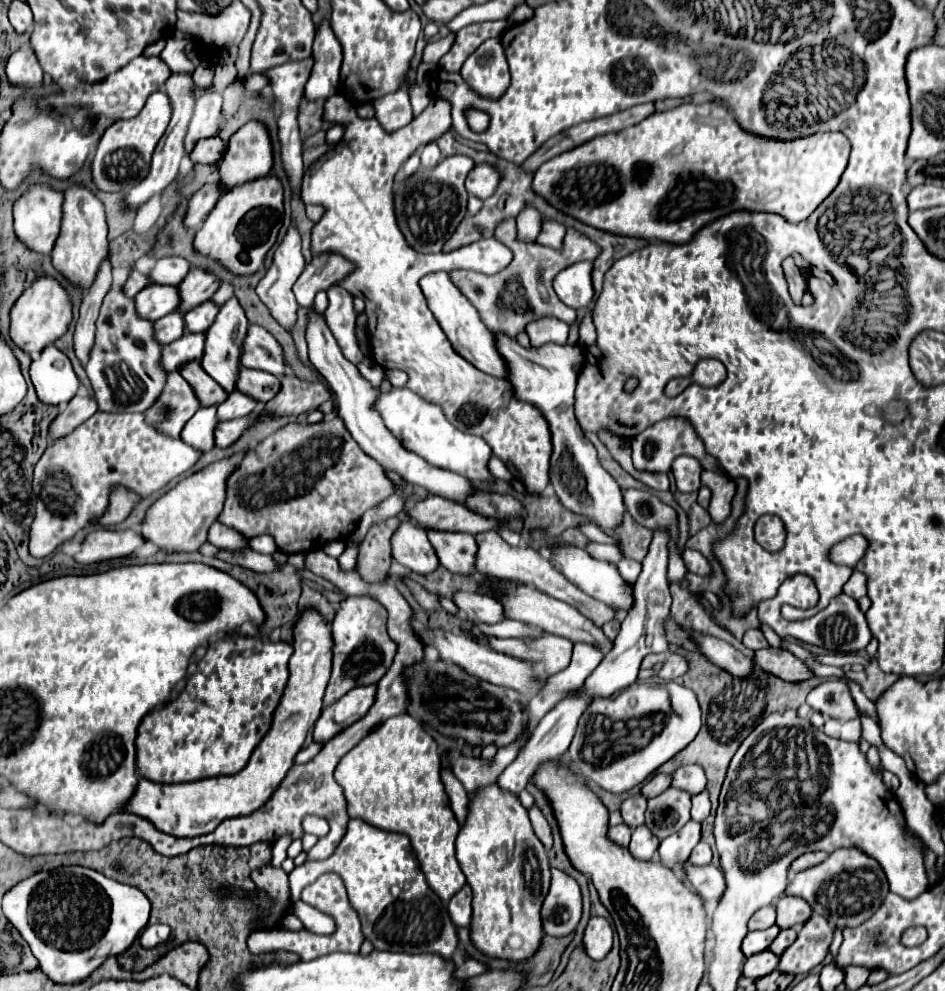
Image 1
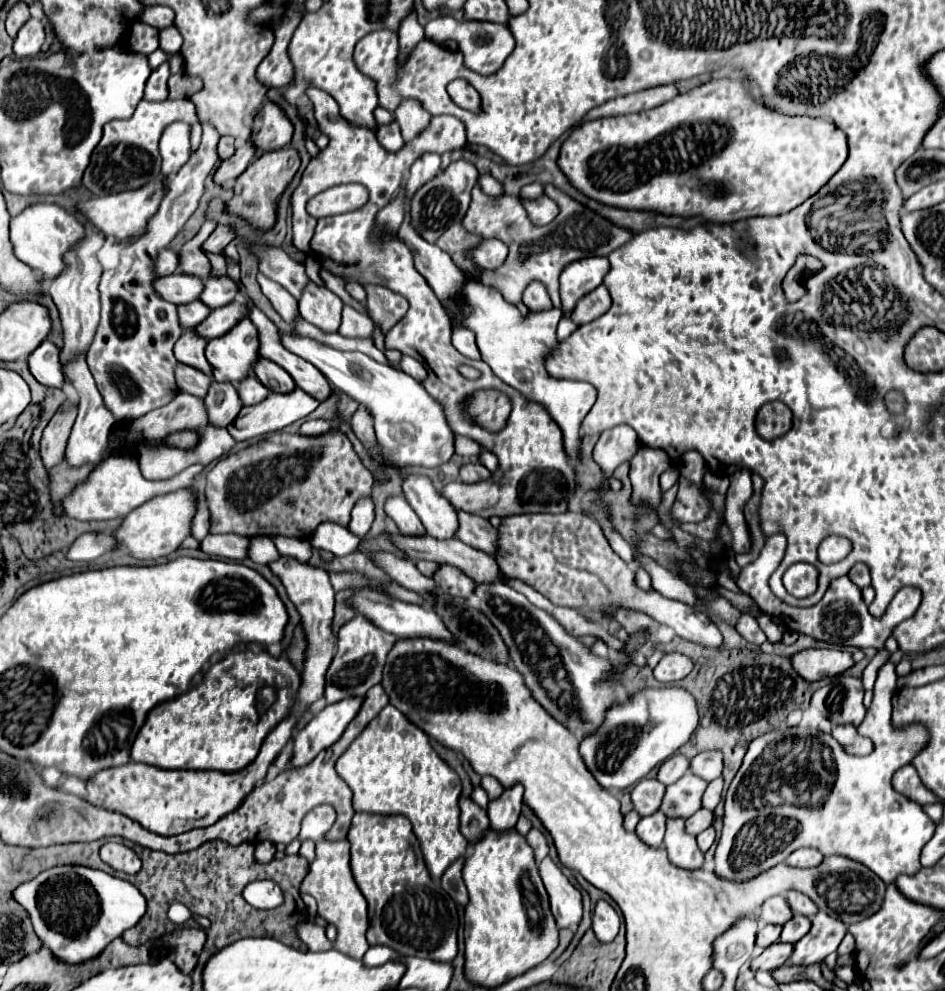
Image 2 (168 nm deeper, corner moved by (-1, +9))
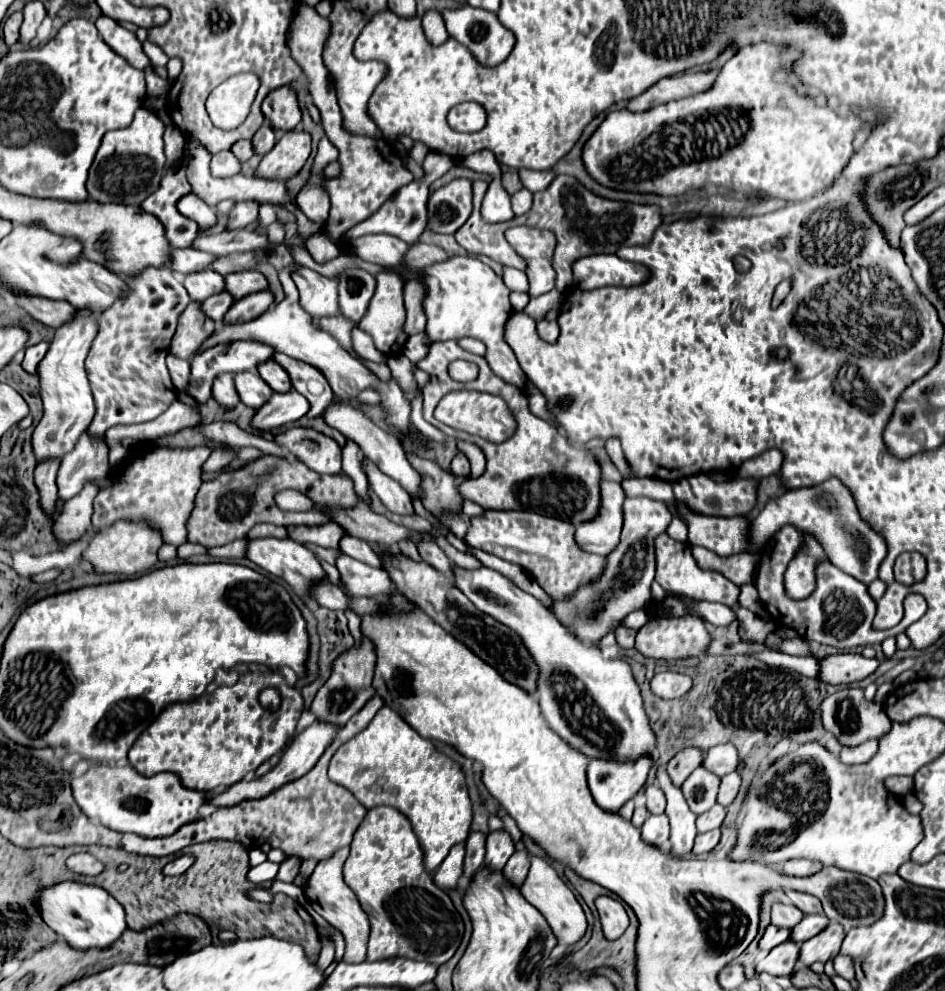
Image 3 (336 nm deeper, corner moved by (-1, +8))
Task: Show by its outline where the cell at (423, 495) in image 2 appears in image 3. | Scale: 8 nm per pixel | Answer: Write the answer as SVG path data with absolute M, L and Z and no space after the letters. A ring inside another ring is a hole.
M333 401L327 409L325 409L325 421L327 425L339 429L347 439L355 441L361 447L361 453L375 463L385 475L389 475L391 479L395 479L409 495L415 495L417 499L421 499L421 473L417 469L413 469L413 465L407 459L407 453L403 449L403 445L399 443L397 437L393 437L391 433L387 433L385 429L377 427L363 411L355 409L353 405L345 403L345 401Z

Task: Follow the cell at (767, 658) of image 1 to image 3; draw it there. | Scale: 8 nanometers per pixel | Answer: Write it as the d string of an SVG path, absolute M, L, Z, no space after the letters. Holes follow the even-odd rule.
M859 653L827 655L819 659L819 681L829 685L849 685L871 675L877 665L877 659L867 659Z

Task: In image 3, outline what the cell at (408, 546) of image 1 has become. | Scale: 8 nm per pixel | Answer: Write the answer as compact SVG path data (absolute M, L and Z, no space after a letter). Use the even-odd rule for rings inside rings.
M365 459L365 465L367 465L367 479L369 479L369 485L371 489L377 493L377 497L383 501L383 505L391 511L391 513L397 513L397 515L413 515L415 509L413 509L413 501L411 501L411 495L399 485L395 483L393 479L385 477L377 465L373 465L371 461Z

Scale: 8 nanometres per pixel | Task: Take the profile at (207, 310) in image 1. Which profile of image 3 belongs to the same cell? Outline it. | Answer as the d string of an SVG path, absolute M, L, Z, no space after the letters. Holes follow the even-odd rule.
M241 271L225 277L225 291L233 295L233 299L241 299L243 295L263 291L267 287L267 281L257 271Z

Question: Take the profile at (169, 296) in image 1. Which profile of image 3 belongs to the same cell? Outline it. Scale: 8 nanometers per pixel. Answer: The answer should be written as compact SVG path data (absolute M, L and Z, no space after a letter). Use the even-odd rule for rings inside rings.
M205 269L205 271L189 273L183 281L183 287L187 289L191 301L199 303L201 299L207 299L223 291L223 277L211 269Z

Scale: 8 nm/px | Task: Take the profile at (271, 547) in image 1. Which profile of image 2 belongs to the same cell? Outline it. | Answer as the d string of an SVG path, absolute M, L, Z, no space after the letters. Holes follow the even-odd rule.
M273 536L271 538L273 542L275 542L275 546L277 546L277 550L281 552L281 554L285 554L285 556L293 556L293 558L297 558L297 560L301 560L301 562L309 562L309 558L311 558L311 544L309 544L309 540L305 540L305 538L289 538L289 536Z

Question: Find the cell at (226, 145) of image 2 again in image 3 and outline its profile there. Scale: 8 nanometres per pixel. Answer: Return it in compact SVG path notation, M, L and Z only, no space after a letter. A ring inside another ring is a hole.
M237 141L237 143L233 143L231 153L233 153L233 155L239 159L239 161L247 161L247 159L253 155L251 141Z

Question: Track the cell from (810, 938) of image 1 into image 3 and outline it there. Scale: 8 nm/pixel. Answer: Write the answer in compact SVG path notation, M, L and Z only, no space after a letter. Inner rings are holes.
M831 921L821 933L801 943L801 951L797 959L799 965L809 967L815 961L825 963L827 959L833 959L839 953L843 937L845 937L845 929L839 923Z

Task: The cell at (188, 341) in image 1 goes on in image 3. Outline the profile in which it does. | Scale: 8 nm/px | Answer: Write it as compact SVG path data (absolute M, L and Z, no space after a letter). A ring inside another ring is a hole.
M257 291L245 295L239 301L235 301L233 307L229 307L225 319L229 319L229 323L241 323L241 319L257 319L257 315L265 313L271 303L273 295L269 291Z

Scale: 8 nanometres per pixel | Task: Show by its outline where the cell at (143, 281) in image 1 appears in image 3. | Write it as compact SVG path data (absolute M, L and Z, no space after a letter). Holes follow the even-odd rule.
M173 249L171 255L173 255L171 269L175 273L183 273L183 275L195 273L195 271L203 271L215 259L213 255L203 253L203 251L197 251L197 249Z

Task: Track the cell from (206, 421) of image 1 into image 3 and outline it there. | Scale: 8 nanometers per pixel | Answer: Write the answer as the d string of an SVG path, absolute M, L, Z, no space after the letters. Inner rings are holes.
M223 373L217 377L217 381L213 383L213 399L217 403L221 403L223 409L233 409L237 407L237 403L241 401L239 395L237 395L237 389L235 389L235 381L233 381L235 375L231 373Z

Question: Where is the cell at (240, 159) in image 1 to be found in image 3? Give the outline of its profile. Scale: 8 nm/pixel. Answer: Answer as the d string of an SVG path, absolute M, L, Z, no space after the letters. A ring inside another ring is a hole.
M279 87L263 101L263 115L275 131L293 131L301 123L301 109L291 87Z

